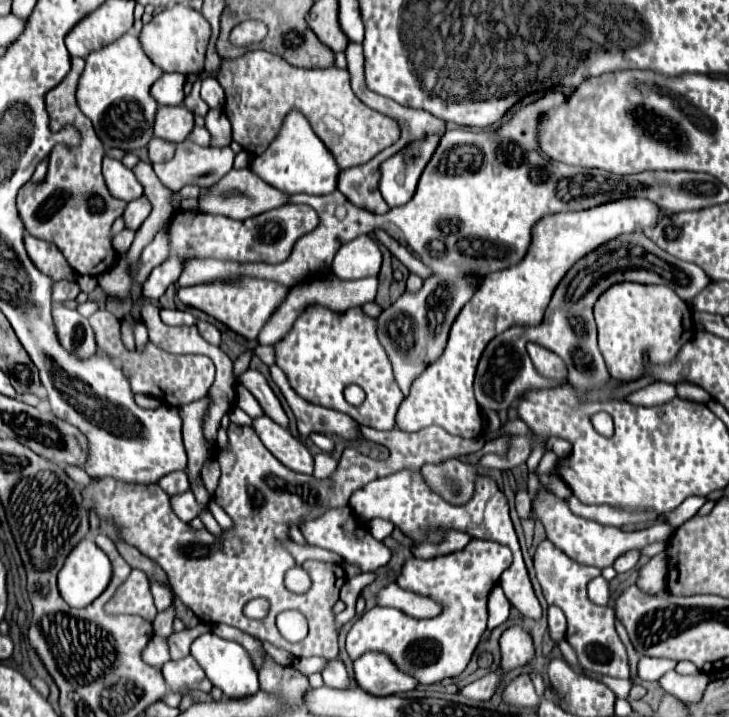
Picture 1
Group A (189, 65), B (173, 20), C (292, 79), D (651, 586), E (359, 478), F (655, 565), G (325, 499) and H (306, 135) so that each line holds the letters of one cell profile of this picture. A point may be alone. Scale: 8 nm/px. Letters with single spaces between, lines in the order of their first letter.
A B
C
D F
E G
H

